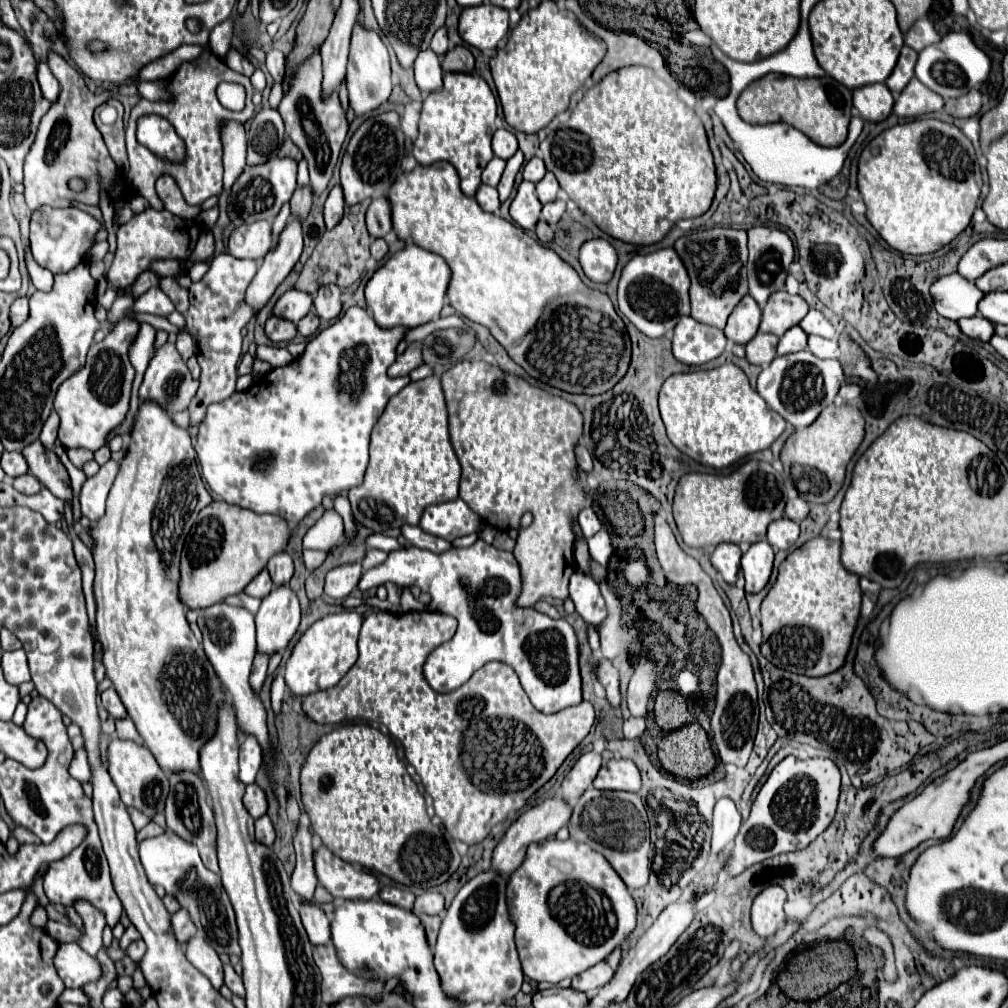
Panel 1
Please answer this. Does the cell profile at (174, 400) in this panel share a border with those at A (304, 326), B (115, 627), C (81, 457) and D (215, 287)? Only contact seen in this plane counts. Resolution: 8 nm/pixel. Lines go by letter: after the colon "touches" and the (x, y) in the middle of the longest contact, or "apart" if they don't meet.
A: apart
B: touches (158, 404)
C: apart
D: touches (192, 398)

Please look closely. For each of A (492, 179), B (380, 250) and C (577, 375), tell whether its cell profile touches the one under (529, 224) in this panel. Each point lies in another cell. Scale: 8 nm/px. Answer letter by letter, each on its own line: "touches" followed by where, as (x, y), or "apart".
A: apart
B: apart
C: touches (519, 226)

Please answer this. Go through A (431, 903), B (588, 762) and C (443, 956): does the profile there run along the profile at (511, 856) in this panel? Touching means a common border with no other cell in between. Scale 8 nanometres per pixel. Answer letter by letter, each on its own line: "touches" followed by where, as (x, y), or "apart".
A: apart
B: touches (565, 801)
C: touches (499, 873)

